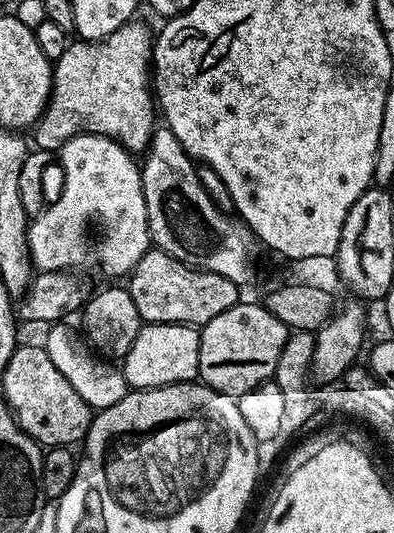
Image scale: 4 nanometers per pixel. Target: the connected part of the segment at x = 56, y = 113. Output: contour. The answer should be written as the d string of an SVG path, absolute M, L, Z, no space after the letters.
M134 18L119 30L115 30L107 38L99 42L78 39L63 50L63 58L53 64L53 85L47 106L37 123L31 129L32 143L38 144L45 154L56 153L72 136L92 134L95 136L110 136L131 153L141 154L148 149L155 121L155 96L151 91L151 61L153 59L154 33L149 33L145 24Z

